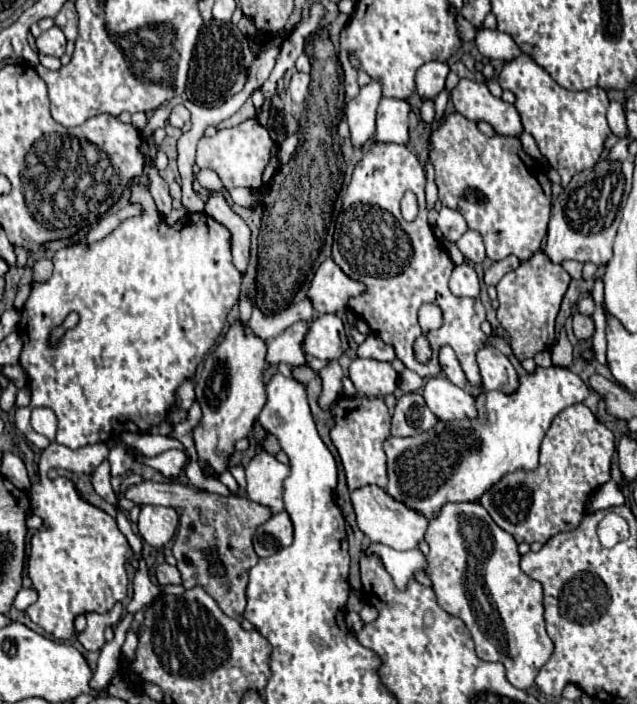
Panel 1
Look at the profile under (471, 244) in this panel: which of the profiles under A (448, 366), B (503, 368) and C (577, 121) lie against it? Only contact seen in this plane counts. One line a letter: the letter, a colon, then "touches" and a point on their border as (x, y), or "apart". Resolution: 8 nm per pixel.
A: apart
B: apart
C: apart

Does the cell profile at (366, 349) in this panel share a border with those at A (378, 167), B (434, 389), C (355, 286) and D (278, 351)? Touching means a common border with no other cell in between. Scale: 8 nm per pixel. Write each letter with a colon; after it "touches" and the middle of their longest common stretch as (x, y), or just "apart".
A: touches (385, 342)
B: apart
C: apart
D: apart

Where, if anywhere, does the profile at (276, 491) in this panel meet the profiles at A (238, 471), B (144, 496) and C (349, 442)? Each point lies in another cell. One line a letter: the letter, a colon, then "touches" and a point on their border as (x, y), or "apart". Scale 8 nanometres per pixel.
A: touches (245, 482)
B: touches (260, 503)
C: apart

